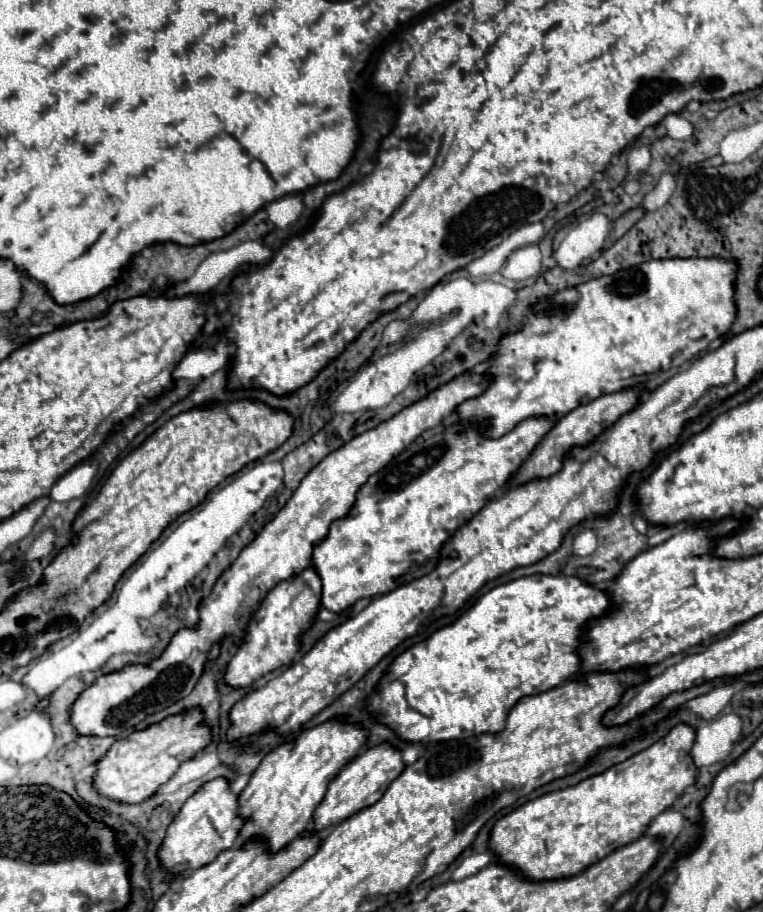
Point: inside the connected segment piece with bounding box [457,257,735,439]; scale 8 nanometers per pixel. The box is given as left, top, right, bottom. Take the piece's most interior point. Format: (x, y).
(588, 341)

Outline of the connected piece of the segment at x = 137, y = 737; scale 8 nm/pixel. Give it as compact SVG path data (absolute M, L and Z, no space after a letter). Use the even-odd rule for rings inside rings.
M199 707L165 717L159 723L151 723L147 729L135 729L131 735L115 741L113 747L101 757L95 773L95 787L101 795L121 803L141 803L155 795L159 787L175 775L181 763L193 759L211 743L211 739L211 725L205 721Z

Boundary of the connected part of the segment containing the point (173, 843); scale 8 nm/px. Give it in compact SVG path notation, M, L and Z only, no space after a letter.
M217 777L207 781L193 793L187 803L181 807L177 819L169 825L167 837L159 849L161 865L167 869L169 875L185 873L199 869L211 863L223 849L229 849L237 843L239 831L245 825L245 817L239 813L237 797L225 777Z

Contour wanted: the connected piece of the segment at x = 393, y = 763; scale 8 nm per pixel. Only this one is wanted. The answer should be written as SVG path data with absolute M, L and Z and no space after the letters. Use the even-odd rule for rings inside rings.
M389 743L369 747L365 753L361 753L351 763L347 763L343 767L343 771L331 781L331 785L325 793L325 799L315 809L313 829L323 831L323 829L351 817L353 813L373 805L375 801L379 801L379 797L387 791L387 785L391 785L391 781L395 781L395 777L399 777L399 773L403 773L405 767L407 765L403 763L403 755L397 747L393 747Z

